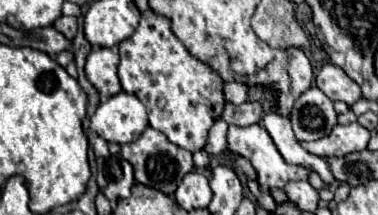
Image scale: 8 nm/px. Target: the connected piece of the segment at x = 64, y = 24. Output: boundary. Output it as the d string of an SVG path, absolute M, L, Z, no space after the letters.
M60 16L60 18L54 22L54 28L60 30L64 36L68 36L68 38L72 40L74 34L76 34L78 24L76 24L76 18L74 18L74 16Z

